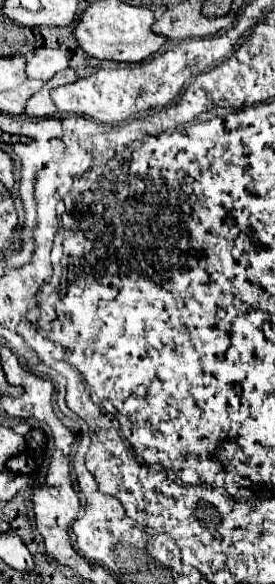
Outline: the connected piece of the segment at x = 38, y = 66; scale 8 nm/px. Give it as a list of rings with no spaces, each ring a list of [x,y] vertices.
[[[38,48],[26,60],[28,60],[26,76],[44,82],[68,66],[68,56],[62,50],[50,50],[50,48]]]

